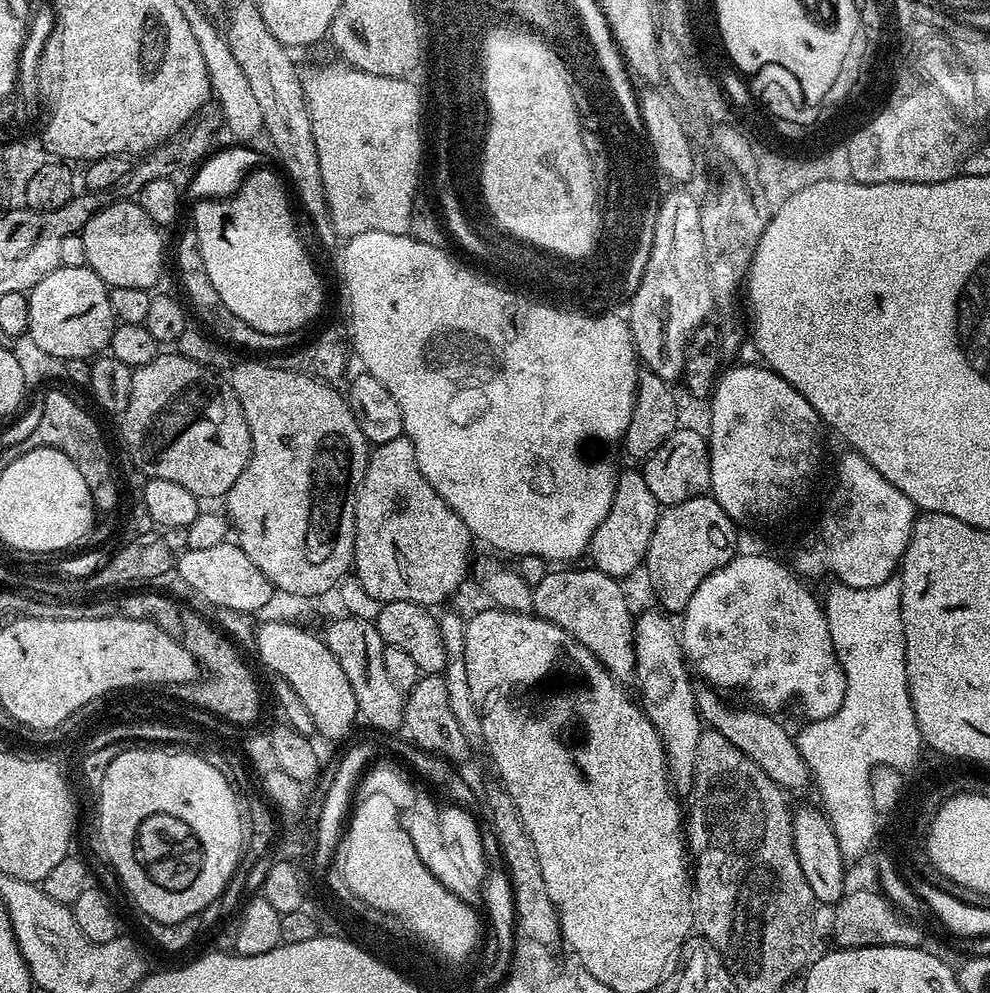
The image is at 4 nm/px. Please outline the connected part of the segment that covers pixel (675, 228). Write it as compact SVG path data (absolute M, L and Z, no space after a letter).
M686 190L666 192L661 201L659 221L656 227L655 239L641 281L633 290L628 304L626 323L632 332L632 344L636 347L639 363L645 369L658 374L658 378L676 382L684 375L684 359L688 338L705 323L708 315L712 316L713 302L711 280L706 251L704 247L703 228L700 225L702 215L701 203Z

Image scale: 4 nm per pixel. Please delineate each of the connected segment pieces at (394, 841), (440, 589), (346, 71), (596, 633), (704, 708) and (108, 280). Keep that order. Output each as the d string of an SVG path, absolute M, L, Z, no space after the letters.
M374 793L359 802L351 813L338 852L342 884L354 894L363 895L364 900L378 902L379 907L398 910L406 923L421 932L425 945L433 944L441 957L450 960L471 957L472 943L480 936L477 909L451 893L426 868L400 824L400 812L394 810L390 796Z
M405 435L394 438L394 442L375 445L368 457L368 465L360 488L356 491L356 533L352 563L354 574L362 587L378 598L380 605L390 602L414 602L426 609L440 604L460 588L468 576L468 555L472 552L472 532L450 510L448 503L426 482L422 470L418 470L418 458L414 446Z
M351 66L339 67L320 68L303 81L334 230L340 238L366 234L370 230L405 234L411 229L408 227L412 224L412 204L417 199L412 184L421 187L416 170L416 125L421 122L419 88L411 79L366 74Z
M580 566L561 567L564 568L561 572L548 572L541 578L540 581L535 581L532 590L532 612L535 613L535 615L541 616L544 620L554 622L554 626L562 626L562 630L569 632L569 634L572 635L577 642L579 642L582 646L586 646L586 650L590 650L590 654L594 654L598 658L598 662L602 662L602 666L606 666L606 670L612 677L614 677L615 680L621 682L631 681L636 674L636 622L634 619L634 611L632 612L631 606L628 605L628 596L624 593L623 586L620 585L623 583L621 583L617 577L602 574L595 566L587 566L588 568L576 567Z
M702 686L696 688L696 705L700 711L700 719L711 731L722 734L722 738L734 742L734 746L738 746L738 750L742 750L742 754L746 754L746 758L750 758L750 762L754 762L769 778L776 783L779 788L784 789L785 793L804 792L807 788L813 787L814 781L812 771L808 769L808 763L802 758L802 754L798 750L793 733L788 733L782 725L776 721L775 715L769 714L763 710L751 710L747 712L744 708L727 708L724 700L719 696L721 693L712 686Z
M118 199L106 205L99 212L94 214L86 222L82 235L86 242L86 265L102 278L102 282L108 285L109 289L118 286L134 286L135 288L155 289L154 286L160 280L160 275L164 272L164 240L160 237L161 229L142 210L139 202L132 204L128 200Z

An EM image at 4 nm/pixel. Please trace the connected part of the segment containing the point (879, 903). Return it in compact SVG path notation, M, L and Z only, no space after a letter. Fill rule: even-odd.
M868 888L845 891L844 896L831 909L832 936L841 948L873 948L874 946L921 947L920 928L901 912L879 890Z

